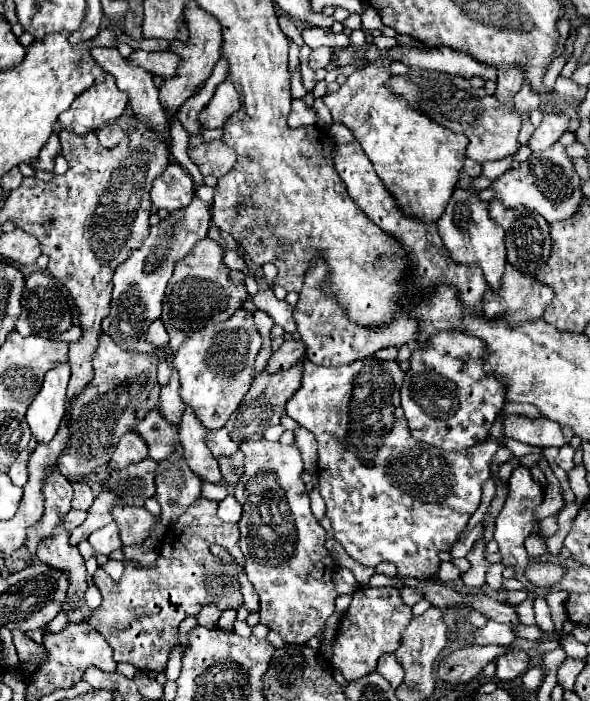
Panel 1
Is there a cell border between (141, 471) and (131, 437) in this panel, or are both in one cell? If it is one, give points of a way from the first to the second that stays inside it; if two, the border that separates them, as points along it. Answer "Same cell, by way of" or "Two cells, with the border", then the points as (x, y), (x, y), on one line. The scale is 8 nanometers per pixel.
Two cells, with the border (112, 469), (122, 469), (126, 466), (129, 466), (130, 464), (141, 462), (145, 457), (148, 457)

